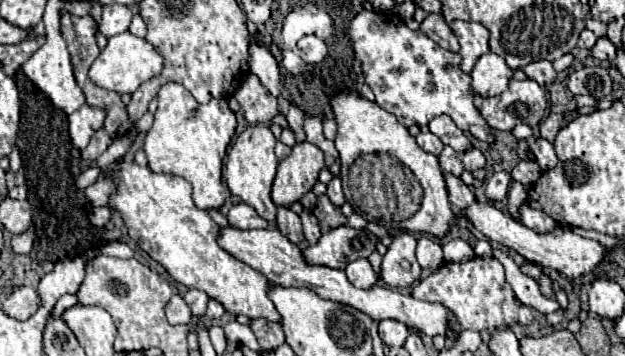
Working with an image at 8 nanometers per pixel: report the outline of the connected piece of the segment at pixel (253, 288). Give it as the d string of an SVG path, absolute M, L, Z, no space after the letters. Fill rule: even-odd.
M136 162L110 164L116 170L118 190L110 196L110 210L118 210L124 218L128 234L138 246L148 252L164 270L186 288L206 292L212 300L220 302L230 316L248 316L250 320L266 318L280 322L280 314L274 308L268 292L272 284L262 272L252 270L232 254L220 248L218 224L206 210L200 210L192 202L192 186L172 174L156 174L150 168L142 168Z

